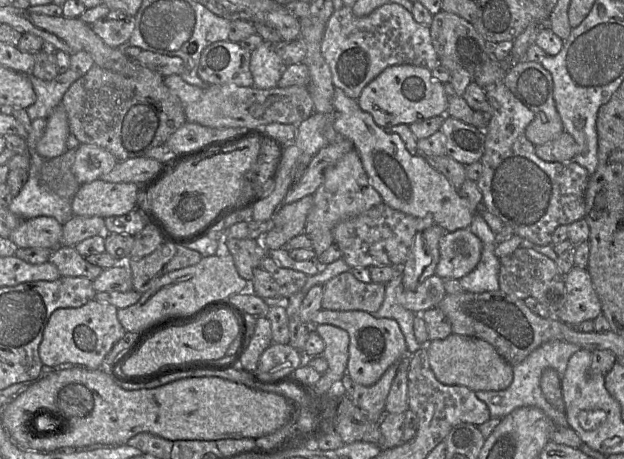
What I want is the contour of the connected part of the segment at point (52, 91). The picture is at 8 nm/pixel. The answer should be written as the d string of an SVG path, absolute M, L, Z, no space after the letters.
M73 70L58 74L52 80L41 80L29 75L29 80L36 93L36 101L26 110L31 120L37 118L48 119L52 111L61 104L61 100L72 85L79 78Z

